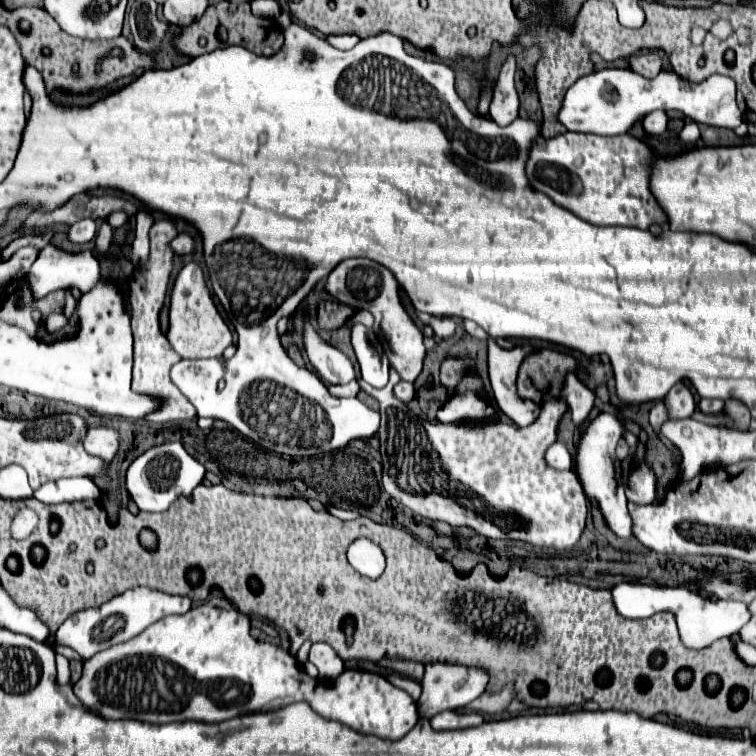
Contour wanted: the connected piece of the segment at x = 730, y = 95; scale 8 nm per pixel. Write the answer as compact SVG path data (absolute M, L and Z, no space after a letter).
M606 68L578 78L574 86L566 92L558 118L568 130L574 132L616 136L626 134L634 126L634 122L642 120L652 110L680 110L686 118L694 120L696 124L688 122L680 132L680 140L688 146L696 144L696 140L700 138L698 124L736 128L742 122L742 112L736 104L736 84L728 76L714 74L700 84L688 84L688 80L666 70L648 80L632 70L620 68Z

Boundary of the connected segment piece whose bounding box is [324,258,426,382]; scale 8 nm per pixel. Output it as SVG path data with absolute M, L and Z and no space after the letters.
M348 258L348 260L340 262L328 274L328 278L324 282L324 290L326 290L326 294L334 296L336 300L340 300L346 306L368 310L376 318L374 328L378 328L380 336L386 340L386 344L390 348L390 352L388 352L390 364L398 370L402 380L414 382L418 378L424 356L426 356L426 350L422 344L422 332L416 328L416 324L412 322L412 318L406 314L404 306L400 304L398 284L396 284L394 274L390 274L382 264L378 264L374 260Z

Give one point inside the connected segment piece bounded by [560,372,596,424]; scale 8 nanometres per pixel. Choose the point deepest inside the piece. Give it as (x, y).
(580, 398)

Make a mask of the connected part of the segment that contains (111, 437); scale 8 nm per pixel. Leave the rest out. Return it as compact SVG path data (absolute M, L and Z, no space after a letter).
M106 426L88 428L88 434L84 436L84 448L88 454L102 458L104 462L110 462L118 452L118 432Z

